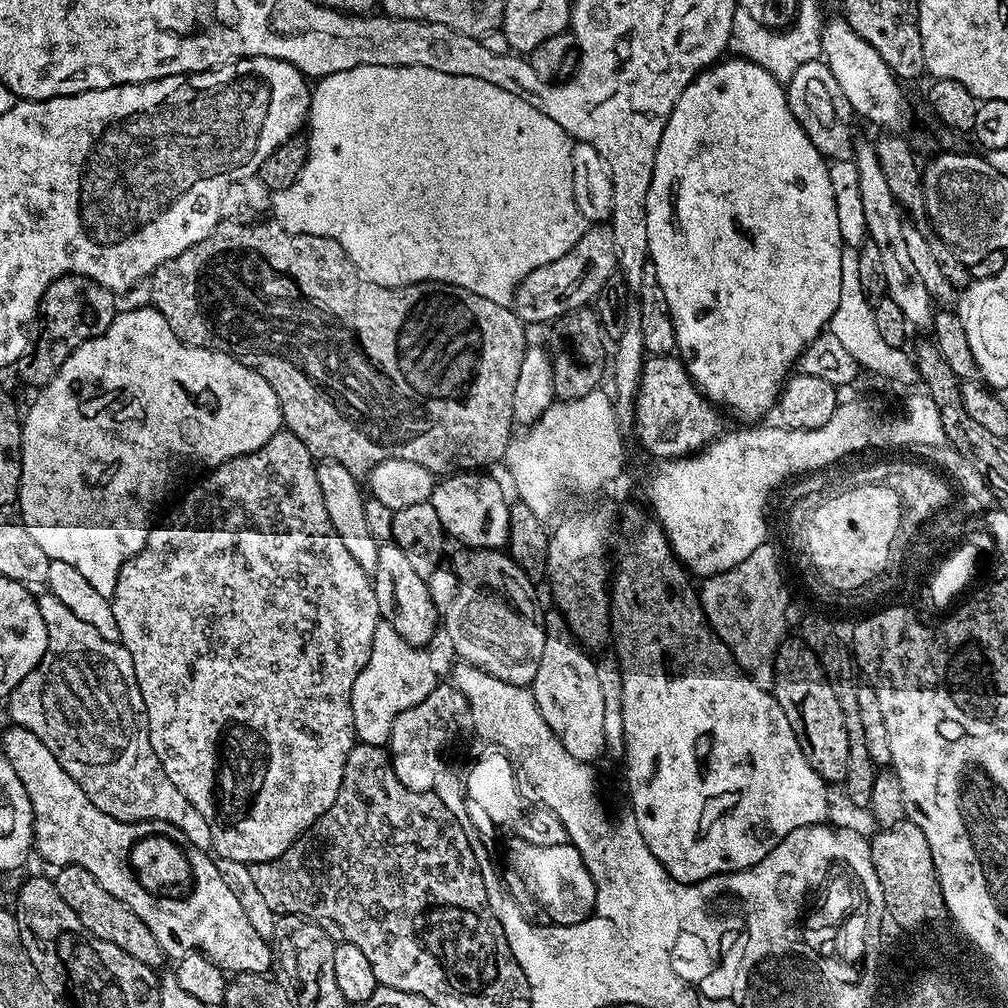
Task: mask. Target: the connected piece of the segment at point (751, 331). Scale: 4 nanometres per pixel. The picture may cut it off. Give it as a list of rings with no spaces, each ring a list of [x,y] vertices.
[[[739,58],[721,59],[692,79],[692,84],[686,86],[678,98],[662,130],[662,142],[658,142],[654,174],[646,194],[646,238],[649,261],[658,274],[658,286],[662,286],[662,294],[666,294],[666,306],[670,306],[676,352],[700,393],[713,405],[721,409],[729,408],[734,419],[744,420],[740,422],[748,426],[763,421],[760,419],[771,408],[773,411],[777,407],[780,390],[800,355],[815,336],[831,325],[834,310],[838,310],[838,298],[842,294],[842,241],[828,165],[829,161],[824,159],[814,142],[806,138],[806,130],[798,126],[794,114],[788,108],[785,85],[754,61]]]

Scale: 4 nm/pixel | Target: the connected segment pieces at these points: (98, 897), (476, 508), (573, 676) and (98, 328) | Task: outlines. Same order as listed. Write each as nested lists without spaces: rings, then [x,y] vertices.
[[[66,864],[57,872],[60,873],[54,876],[54,883],[58,894],[62,894],[62,902],[66,902],[66,906],[70,906],[74,914],[78,914],[82,926],[86,926],[90,934],[102,938],[102,942],[111,942],[113,946],[118,946],[118,950],[126,950],[130,958],[138,958],[138,962],[160,970],[166,960],[166,953],[162,950],[158,938],[150,934],[150,926],[146,926],[146,922],[142,922],[142,918],[138,918],[138,914],[134,914],[134,910],[130,910],[126,902],[114,898],[110,890],[102,890],[94,874],[90,874],[90,870],[82,870],[82,866]]]
[[[471,472],[471,473],[453,473],[446,477],[443,477],[438,483],[433,485],[432,497],[429,503],[434,506],[435,514],[438,516],[438,520],[442,522],[445,533],[452,539],[452,537],[458,540],[458,544],[463,547],[469,547],[473,550],[479,549],[494,549],[500,550],[507,545],[507,540],[510,534],[509,526],[509,503],[507,499],[504,500],[504,490],[501,484],[494,480],[492,477],[488,476],[489,473],[486,472]]]
[[[555,610],[543,613],[542,623],[544,625],[544,641],[542,642],[542,658],[538,662],[538,672],[534,674],[530,685],[530,691],[542,718],[546,718],[546,726],[554,730],[558,742],[574,754],[574,758],[585,762],[596,762],[596,759],[605,755],[602,717],[604,717],[605,707],[602,706],[601,686],[598,683],[596,660],[593,659],[585,649],[580,647],[580,643],[572,637],[572,631],[568,629],[563,616]]]
[[[63,276],[54,282],[42,294],[36,318],[30,325],[28,345],[22,358],[15,364],[15,371],[20,371],[20,380],[29,384],[32,390],[45,388],[58,374],[62,362],[74,354],[82,342],[90,338],[98,338],[118,313],[115,310],[117,293],[106,286],[94,282],[85,276]]]

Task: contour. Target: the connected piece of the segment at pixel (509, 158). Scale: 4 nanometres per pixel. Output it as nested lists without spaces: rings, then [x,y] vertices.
[[[354,66],[354,70],[342,70],[338,74],[321,76],[315,81],[312,88],[312,105],[308,111],[306,128],[307,131],[312,131],[310,134],[307,133],[306,136],[308,157],[301,168],[301,172],[298,174],[298,178],[294,178],[294,186],[275,193],[270,207],[271,219],[279,224],[280,229],[284,232],[321,236],[322,238],[330,238],[334,242],[338,242],[342,246],[342,250],[346,250],[350,262],[354,262],[356,271],[360,275],[368,280],[386,282],[389,288],[401,288],[407,284],[453,284],[462,290],[470,290],[482,298],[490,298],[490,302],[511,305],[512,298],[516,295],[516,288],[524,281],[526,274],[530,274],[530,270],[554,262],[560,255],[566,255],[570,248],[582,238],[586,229],[586,221],[583,214],[578,210],[578,202],[574,202],[574,182],[572,181],[572,167],[570,166],[573,141],[562,130],[562,126],[558,126],[558,122],[554,122],[554,118],[540,120],[541,114],[542,110],[530,106],[530,102],[526,102],[520,96],[515,96],[512,91],[507,92],[490,82],[482,82],[474,78],[442,74],[438,70],[430,70],[426,66]]]

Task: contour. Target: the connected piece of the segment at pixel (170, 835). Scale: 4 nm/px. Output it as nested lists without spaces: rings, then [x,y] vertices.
[[[156,820],[156,828],[152,832],[136,836],[126,852],[124,866],[130,872],[132,882],[136,882],[142,892],[160,902],[186,902],[194,894],[196,888],[196,872],[192,862],[192,843],[178,826],[170,826],[170,822]]]

